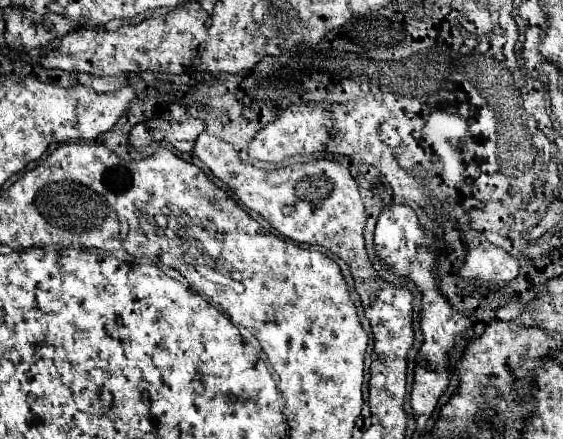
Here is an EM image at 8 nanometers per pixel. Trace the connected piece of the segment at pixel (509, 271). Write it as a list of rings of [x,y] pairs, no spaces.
[[[470,226],[462,230],[468,242],[468,256],[458,268],[462,280],[482,280],[494,284],[506,284],[518,276],[518,260],[512,258],[502,248],[490,244],[482,234]]]

